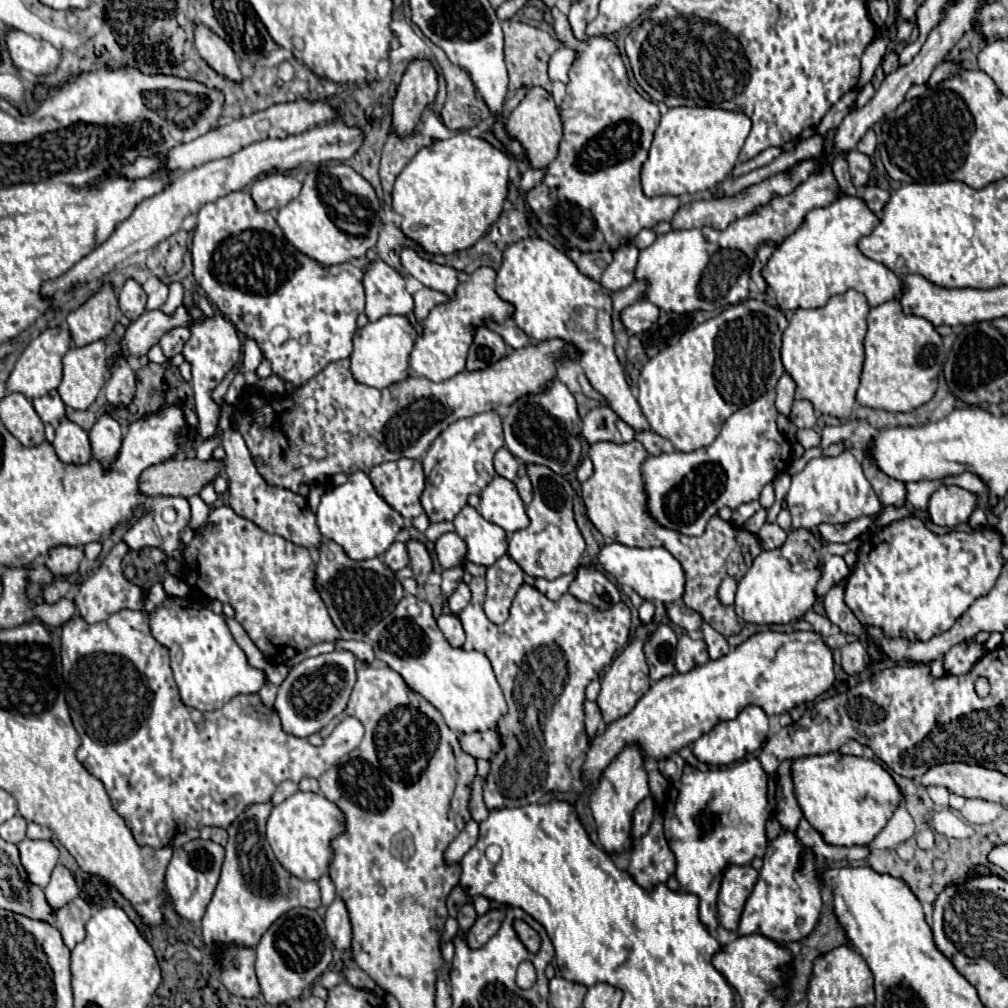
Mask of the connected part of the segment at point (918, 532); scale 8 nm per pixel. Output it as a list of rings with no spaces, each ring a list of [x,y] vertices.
[[[903,518],[891,522],[875,532],[871,540],[861,544],[857,564],[851,570],[845,586],[845,604],[861,624],[881,628],[887,638],[925,642],[941,632],[947,632],[981,594],[987,594],[993,588],[993,582],[997,580],[997,574],[1005,562],[1001,558],[1001,544],[1001,536],[993,526],[983,526],[971,534],[951,532],[939,536],[931,532],[921,518]]]

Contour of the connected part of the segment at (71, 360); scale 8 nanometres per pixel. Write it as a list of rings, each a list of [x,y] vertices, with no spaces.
[[[103,340],[91,342],[87,346],[73,346],[63,356],[63,380],[57,386],[61,400],[75,410],[87,410],[97,400],[105,384],[105,374],[107,374],[107,350]]]

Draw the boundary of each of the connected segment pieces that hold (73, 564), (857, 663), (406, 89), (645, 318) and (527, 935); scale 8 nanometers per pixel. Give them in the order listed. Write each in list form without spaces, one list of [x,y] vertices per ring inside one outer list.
[[[55,546],[45,556],[43,564],[55,574],[55,576],[69,576],[79,570],[79,564],[83,560],[83,550],[75,546]]]
[[[851,642],[841,648],[841,666],[849,676],[861,674],[863,670],[867,670],[867,662],[869,662],[869,656],[861,642]]]
[[[411,60],[393,100],[393,130],[411,134],[421,112],[437,96],[437,72],[431,60]]]
[[[647,298],[637,300],[633,306],[627,306],[621,312],[621,320],[625,322],[625,328],[629,334],[639,334],[649,330],[649,326],[657,322],[659,316],[661,316],[661,310],[655,304],[651,304]]]
[[[515,920],[513,922],[513,928],[517,934],[519,934],[519,938],[521,938],[521,942],[525,944],[525,948],[527,948],[531,954],[535,954],[535,952],[539,950],[539,946],[541,946],[539,934],[523,920]]]

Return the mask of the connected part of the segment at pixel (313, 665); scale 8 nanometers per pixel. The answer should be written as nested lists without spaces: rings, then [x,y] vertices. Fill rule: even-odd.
[[[333,650],[315,658],[305,658],[293,664],[287,678],[279,684],[275,710],[289,734],[307,738],[319,732],[335,714],[341,714],[347,706],[349,694],[355,684],[355,656],[349,650]]]

